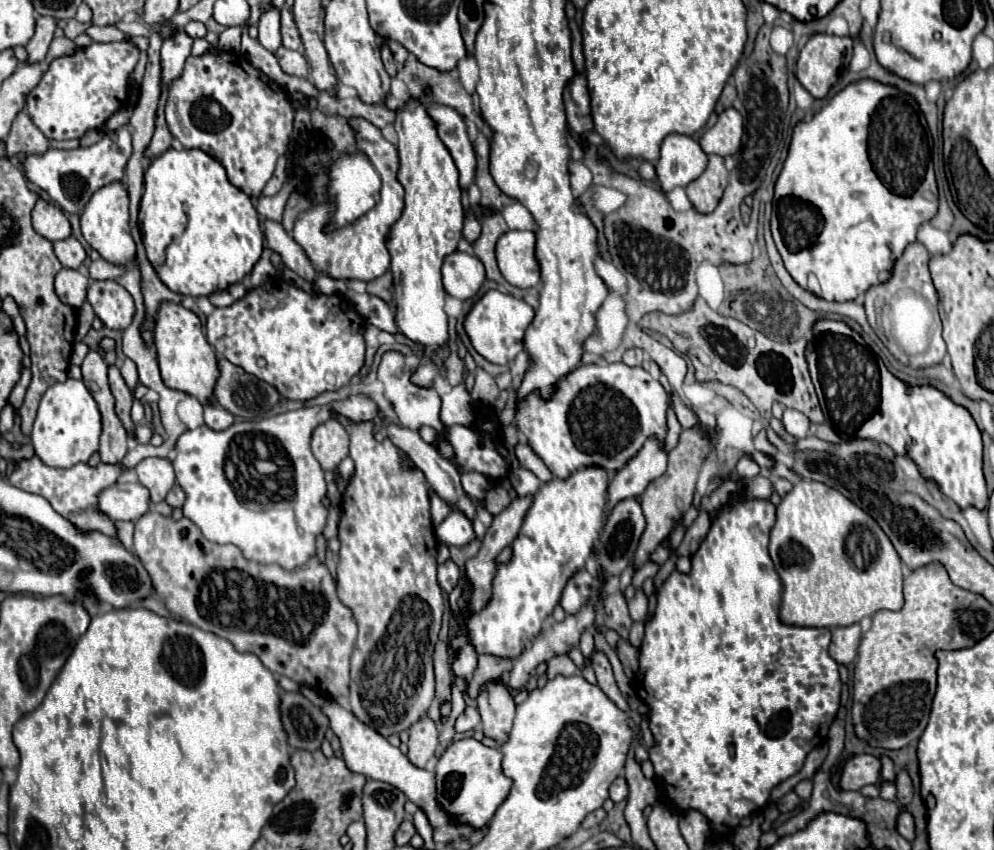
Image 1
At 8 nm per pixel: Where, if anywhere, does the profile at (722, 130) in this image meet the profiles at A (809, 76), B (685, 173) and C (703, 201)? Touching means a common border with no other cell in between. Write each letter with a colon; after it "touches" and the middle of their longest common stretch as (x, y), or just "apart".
A: apart
B: touches (701, 148)
C: touches (718, 155)

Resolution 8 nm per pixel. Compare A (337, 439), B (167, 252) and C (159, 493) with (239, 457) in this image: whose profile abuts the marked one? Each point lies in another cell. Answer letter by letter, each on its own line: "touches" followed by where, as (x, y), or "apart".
A: touches (312, 449)
B: apart
C: touches (173, 470)

